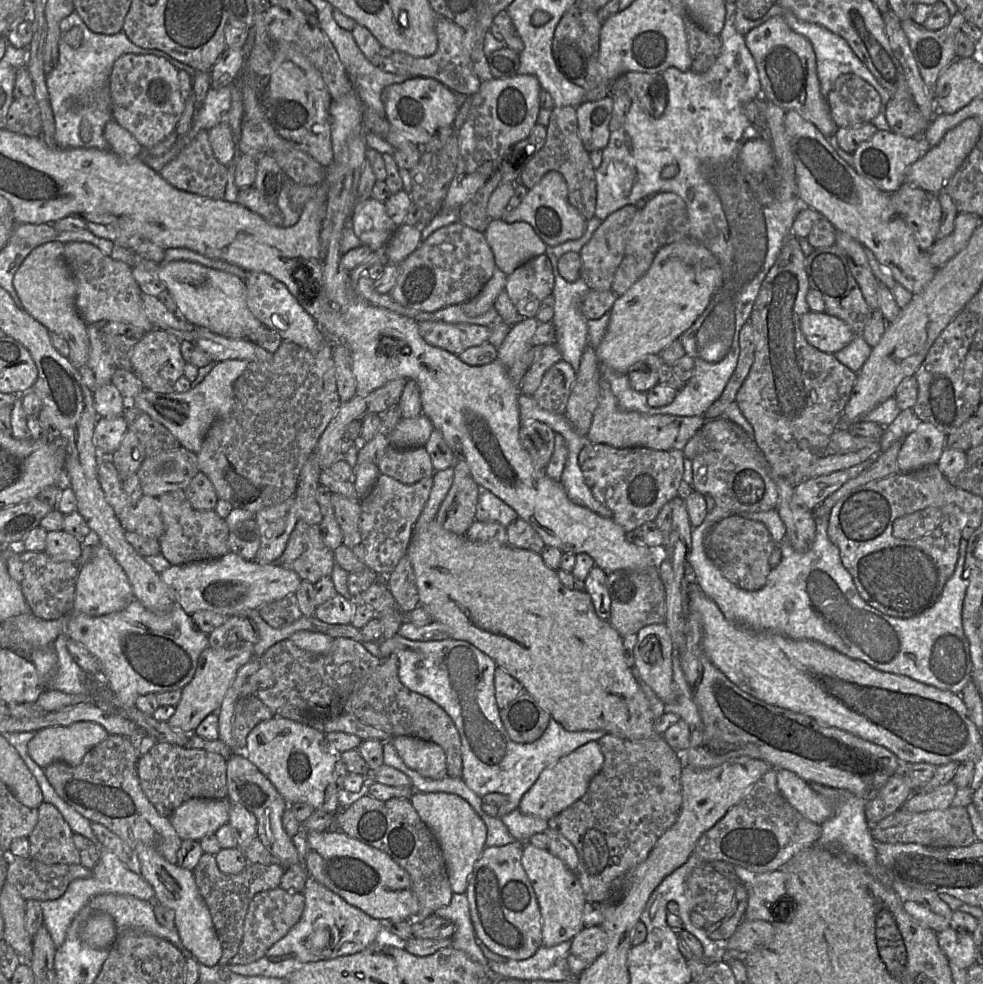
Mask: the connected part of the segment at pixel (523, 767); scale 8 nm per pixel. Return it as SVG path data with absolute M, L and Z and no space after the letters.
M396 634L390 639L382 639L379 649L381 661L391 654L397 656L400 682L409 690L438 704L451 717L461 741L462 778L447 775L442 779L427 778L410 769L393 744L390 741L383 742L384 764L407 775L414 791L455 794L467 801L472 808L470 799L465 797L464 784L480 797L490 793L503 794L507 796L507 801L498 807L497 817L501 818L518 809L521 798L544 769L586 743L597 742L606 734L602 730L569 732L550 718L539 739L527 744L516 743L509 738L496 704L494 675L498 666L475 646L452 638L441 641L414 641Z

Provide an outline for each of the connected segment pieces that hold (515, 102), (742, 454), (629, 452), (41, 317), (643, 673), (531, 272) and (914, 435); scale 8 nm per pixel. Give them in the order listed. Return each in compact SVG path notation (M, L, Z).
M529 74L481 82L479 90L472 95L467 119L457 132L457 167L442 209L460 209L492 174L503 171L508 151L516 143L526 139L537 123L541 90L537 77Z
M720 417L705 421L699 430L697 452L692 461L692 489L710 495L715 505L736 514L776 510L778 491L764 467L732 428L733 421Z
M587 443L579 452L578 464L595 499L610 509L612 519L630 533L644 523L654 521L660 509L677 496L683 480L684 458L681 450L616 448Z
M48 242L34 248L16 271L13 286L21 308L50 333L55 333L67 341L70 349L69 359L79 370L88 360L88 325L76 309L76 282L64 258L64 244Z
M653 624L637 632L634 646L634 667L640 678L653 690L664 703L673 703L678 696L678 687L673 681L672 651L673 645L665 624Z
M541 254L508 275L504 291L524 319L535 317L542 300L552 295L553 287L551 261Z
M920 421L909 435L897 458L897 469L901 473L914 472L920 468L937 464L946 445L947 435L931 423Z

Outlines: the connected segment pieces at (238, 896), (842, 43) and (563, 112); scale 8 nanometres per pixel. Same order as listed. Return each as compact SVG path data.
M204 853L192 872L221 942L222 955L217 964L220 966L229 965L238 953L243 939L244 921L249 903L256 894L279 887L285 868L279 863L266 865L256 863L250 864L239 874L229 875L220 871L215 855Z
M775 3L763 17L757 20L750 20L746 18L743 12L737 8L735 12L735 28L737 32L745 35L751 29L763 24L773 16L781 16L792 30L803 35L811 42L816 56L817 75L820 82L821 93L826 99L835 81L840 75L853 73L871 84L880 95L882 105L887 105L888 101L891 99L890 93L881 86L867 66L853 52L846 40L838 34L831 32L826 27L816 23L802 21L798 19L791 11L781 7L778 3Z
M564 106L552 109L545 144L524 167L519 179L530 190L549 171L557 171L563 176L568 187L569 201L585 220L595 217L597 202L595 169L590 154L584 148L578 134L576 107Z

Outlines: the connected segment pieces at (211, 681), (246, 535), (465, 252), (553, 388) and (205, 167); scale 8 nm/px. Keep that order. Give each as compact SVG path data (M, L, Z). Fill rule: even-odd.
M241 643L230 650L207 647L198 658L193 679L182 689L181 700L176 706L174 715L167 721L170 728L186 734L193 734L207 716L217 714L238 670L253 657L253 644Z
M255 518L237 524L229 530L228 547L230 552L252 561L260 548L260 532Z
M457 221L435 231L399 264L397 282L389 294L405 308L435 312L474 298L495 268L494 255L484 233Z
M561 359L544 373L531 397L541 408L558 415L564 414L574 380L574 369Z
M201 130L194 139L159 172L172 186L210 199L223 199L228 182L227 166L221 164L209 143L209 132Z

